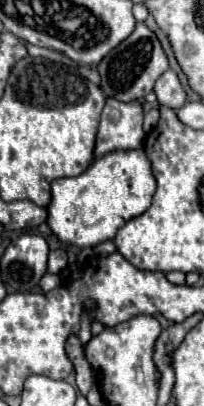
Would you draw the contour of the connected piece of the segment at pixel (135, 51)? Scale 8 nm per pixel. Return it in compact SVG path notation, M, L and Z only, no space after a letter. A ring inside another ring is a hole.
M139 22L137 28L133 30L133 34L129 38L125 38L115 50L111 50L99 64L97 64L97 72L101 78L101 90L107 98L115 98L119 102L135 102L145 98L153 86L155 80L169 68L169 60L159 44L159 40L155 38L155 34L143 24Z

